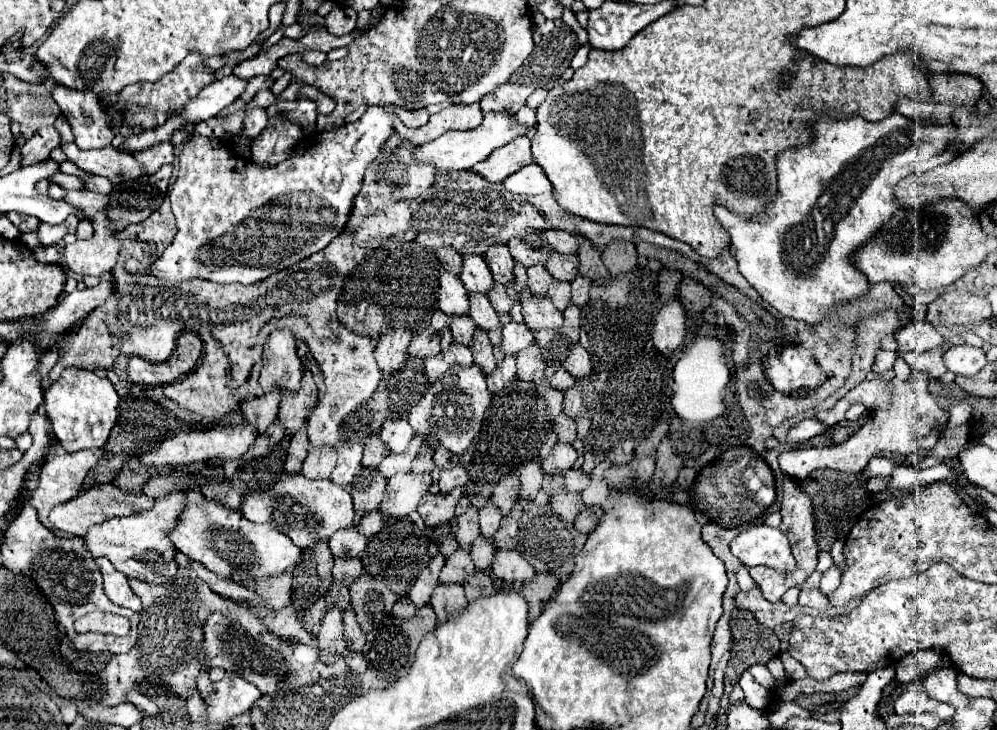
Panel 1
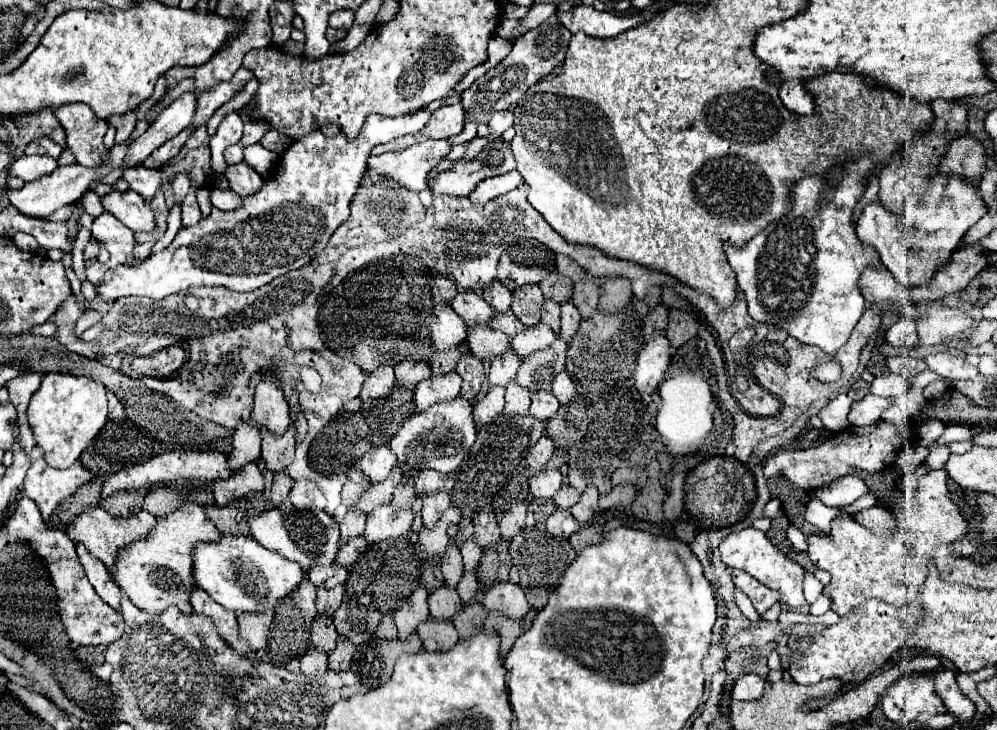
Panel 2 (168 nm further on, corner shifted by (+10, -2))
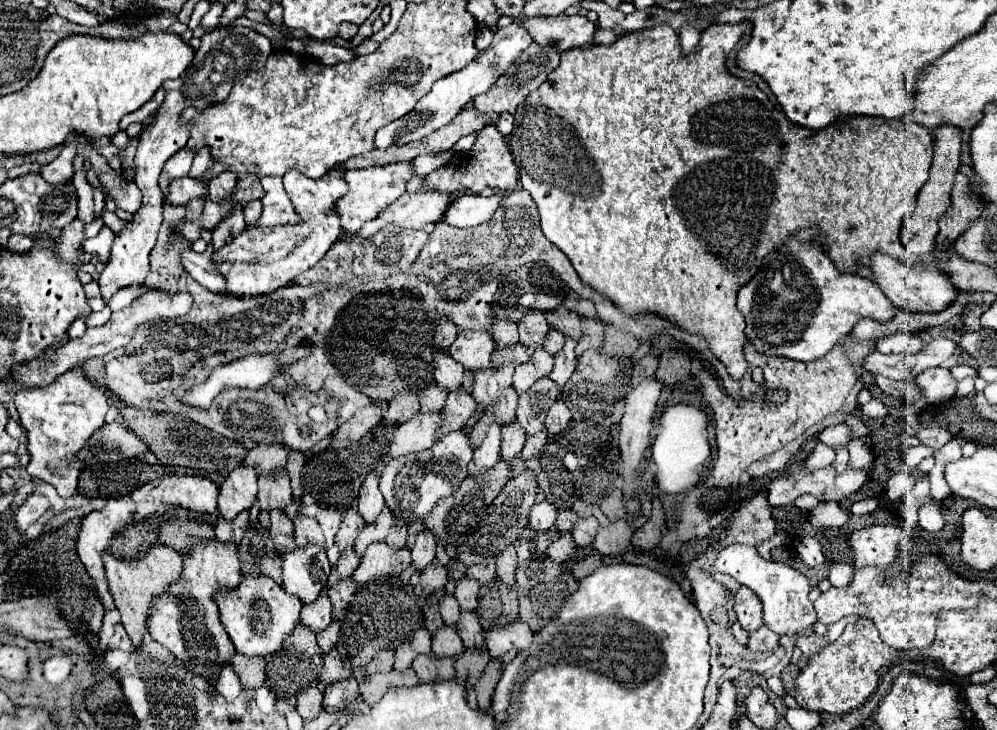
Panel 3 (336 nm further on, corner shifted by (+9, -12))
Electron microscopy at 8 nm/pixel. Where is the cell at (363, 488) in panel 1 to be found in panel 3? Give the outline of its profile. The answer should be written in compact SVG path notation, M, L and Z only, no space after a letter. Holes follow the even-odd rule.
M354 548L344 550L344 554L338 558L336 566L332 568L332 574L328 576L326 588L332 588L332 586L336 586L338 582L350 578L352 572L358 568L358 562L360 562L360 558L358 558L358 554L354 554Z

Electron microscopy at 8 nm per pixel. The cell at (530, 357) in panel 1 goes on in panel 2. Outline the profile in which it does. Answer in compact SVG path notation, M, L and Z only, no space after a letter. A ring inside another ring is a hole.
M515 380L507 384L505 392L505 414L507 416L517 416L517 414L527 414L529 410L529 390L523 390L523 386L517 386Z

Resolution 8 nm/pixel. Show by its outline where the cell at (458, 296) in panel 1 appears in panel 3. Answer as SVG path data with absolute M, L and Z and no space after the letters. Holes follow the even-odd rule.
M434 352L432 366L434 366L434 380L438 386L442 386L448 392L458 390L462 386L464 368L456 360L452 360L452 356L442 354L442 352Z

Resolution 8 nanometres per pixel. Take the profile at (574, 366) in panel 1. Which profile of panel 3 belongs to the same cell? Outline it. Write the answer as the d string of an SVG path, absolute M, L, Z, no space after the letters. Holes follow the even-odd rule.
M556 400L556 404L550 406L548 416L546 416L546 430L550 434L558 434L560 430L564 430L570 422L570 410L564 406L562 400Z

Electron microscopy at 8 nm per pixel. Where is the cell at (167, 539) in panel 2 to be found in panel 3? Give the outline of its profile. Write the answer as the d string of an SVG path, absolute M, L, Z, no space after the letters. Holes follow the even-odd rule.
M218 540L198 542L184 558L184 570L180 582L172 584L170 592L154 600L154 608L148 620L150 636L160 642L174 658L182 660L184 666L204 678L218 680L222 668L232 662L234 650L228 634L220 622L216 594L236 588L242 580L238 550L234 544L222 544Z

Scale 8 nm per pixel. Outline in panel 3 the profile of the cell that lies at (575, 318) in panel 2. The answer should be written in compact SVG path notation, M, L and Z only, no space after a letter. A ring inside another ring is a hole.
M566 338L564 348L562 348L562 350L556 354L556 358L554 358L554 370L550 372L550 380L552 380L558 388L562 388L562 386L568 382L568 378L572 376L572 372L574 372L574 368L576 368L574 348L576 348L576 342L574 342L572 338Z

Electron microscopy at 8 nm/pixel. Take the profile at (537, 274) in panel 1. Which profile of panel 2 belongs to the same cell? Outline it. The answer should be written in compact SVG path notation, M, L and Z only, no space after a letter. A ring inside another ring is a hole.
M527 284L521 286L513 292L513 304L511 310L515 312L515 316L525 324L531 326L535 322L539 322L541 316L541 304L543 304L543 292L539 290L537 284Z

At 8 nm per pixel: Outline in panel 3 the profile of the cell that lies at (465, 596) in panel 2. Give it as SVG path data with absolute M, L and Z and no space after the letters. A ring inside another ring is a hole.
M462 612L456 632L462 638L466 650L484 650L486 648L484 632L482 632L482 626L478 624L478 618L474 612Z

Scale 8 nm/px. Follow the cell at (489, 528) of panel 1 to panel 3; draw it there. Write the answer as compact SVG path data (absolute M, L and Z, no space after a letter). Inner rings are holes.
M462 578L456 584L454 596L460 604L460 612L474 612L478 608L478 590L480 590L478 582L470 580L470 578Z

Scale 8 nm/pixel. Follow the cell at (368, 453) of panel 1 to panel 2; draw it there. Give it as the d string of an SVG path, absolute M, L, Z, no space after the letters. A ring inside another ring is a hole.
M351 468L349 470L349 478L347 478L347 482L345 482L345 486L343 486L343 502L351 508L351 506L355 506L357 504L357 500L359 500L359 494L365 490L369 486L369 478L359 470L359 468Z

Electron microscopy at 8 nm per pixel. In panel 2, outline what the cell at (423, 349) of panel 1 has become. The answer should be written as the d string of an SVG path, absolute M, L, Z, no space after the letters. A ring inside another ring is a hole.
M399 362L395 364L395 378L401 386L415 386L417 382L429 378L431 366L427 362Z

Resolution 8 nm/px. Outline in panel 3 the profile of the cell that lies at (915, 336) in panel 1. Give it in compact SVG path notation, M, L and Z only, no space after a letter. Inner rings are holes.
M892 334L876 342L876 350L882 354L916 354L924 348L924 340L916 334Z

